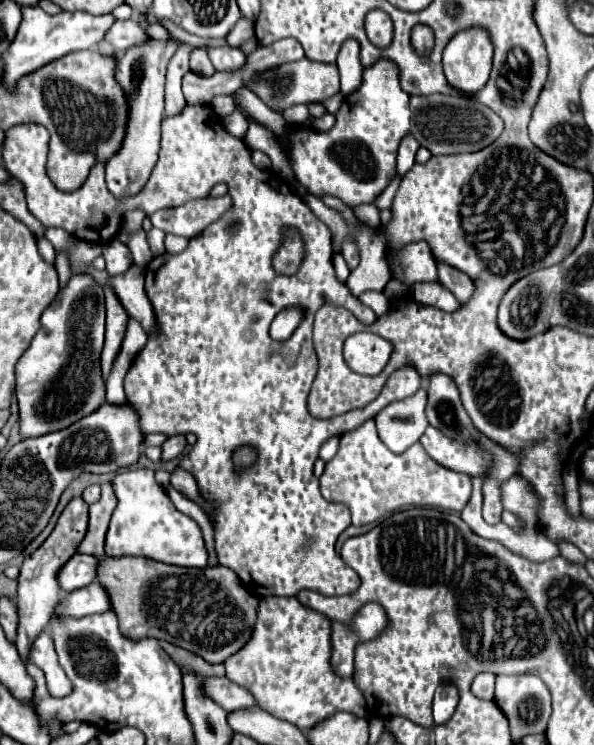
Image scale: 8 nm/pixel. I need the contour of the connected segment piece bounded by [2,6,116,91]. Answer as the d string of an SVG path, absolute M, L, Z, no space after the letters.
M22 6L21 12L22 23L20 23L20 29L18 29L18 33L16 33L16 39L12 41L12 45L8 47L8 51L6 51L4 57L2 57L2 59L4 59L2 85L4 85L8 91L14 91L14 89L16 89L16 83L18 83L24 75L28 75L28 73L32 73L32 71L36 71L36 69L48 65L50 61L60 59L62 55L66 55L66 53L70 53L70 51L80 51L80 49L92 49L92 47L96 47L96 45L104 39L106 31L108 31L108 29L114 25L114 21L116 21L112 15L88 15L88 13L83 13L82 11L74 13L62 11L62 27L58 27L56 19L54 19L52 15L48 15L48 13L44 13L39 6Z

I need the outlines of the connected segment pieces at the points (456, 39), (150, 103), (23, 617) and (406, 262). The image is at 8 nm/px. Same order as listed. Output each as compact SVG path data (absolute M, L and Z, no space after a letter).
M468 27L464 31L458 31L448 41L448 45L444 47L444 53L442 53L442 65L444 65L444 73L446 73L448 83L452 87L456 87L458 91L470 93L470 95L480 91L486 85L488 77L490 77L492 53L494 53L494 47L492 47L492 41L490 41L490 35L488 35L486 29Z
M152 39L144 45L128 49L122 55L116 55L118 59L116 79L126 91L130 105L130 119L122 149L106 165L106 185L114 197L128 197L140 193L140 189L144 189L144 185L148 183L148 177L158 161L160 123L164 119L164 73L176 49L178 43L162 43Z
M74 497L62 511L52 535L42 543L42 547L38 547L38 551L34 551L30 557L24 559L24 565L18 577L20 623L18 623L18 639L16 639L16 647L20 649L20 655L24 657L24 661L28 661L28 651L30 651L32 641L38 637L40 631L48 627L56 601L64 597L64 591L58 585L58 571L78 551L78 545L82 543L86 529L88 529L88 505L84 503L82 497Z
M418 241L404 247L396 257L396 267L392 277L400 279L406 285L414 283L438 283L438 269L434 267L434 257L428 241Z

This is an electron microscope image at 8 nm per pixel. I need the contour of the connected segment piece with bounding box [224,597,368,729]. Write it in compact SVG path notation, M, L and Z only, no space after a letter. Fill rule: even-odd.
M266 597L260 601L252 639L226 659L226 677L248 689L260 709L298 729L310 729L338 711L368 719L364 695L354 679L336 675L330 665L330 631L330 619L300 605L296 597Z

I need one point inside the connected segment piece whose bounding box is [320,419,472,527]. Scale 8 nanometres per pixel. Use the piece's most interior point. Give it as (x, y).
(366, 476)

